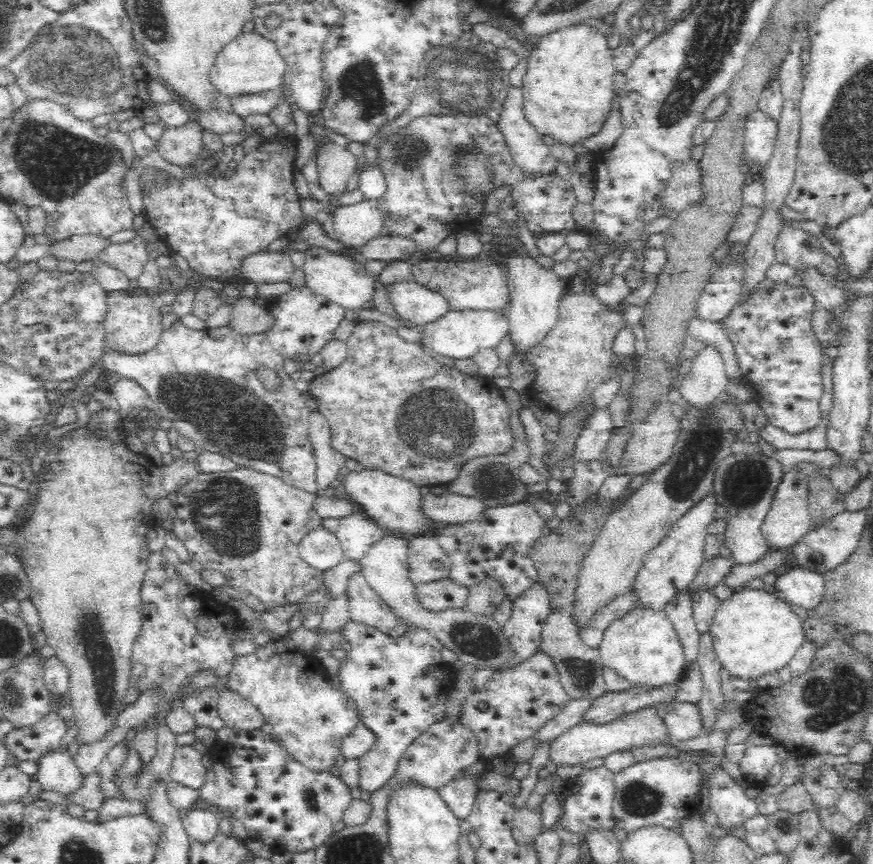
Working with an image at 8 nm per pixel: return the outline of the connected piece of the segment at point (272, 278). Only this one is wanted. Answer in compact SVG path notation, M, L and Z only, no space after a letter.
M266 250L244 257L238 271L248 282L258 285L285 282L295 268L289 254Z

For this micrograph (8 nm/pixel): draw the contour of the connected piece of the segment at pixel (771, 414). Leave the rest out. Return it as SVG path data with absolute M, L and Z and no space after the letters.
M774 284L770 288L756 290L743 305L731 311L729 319L722 324L732 345L734 363L740 376L745 376L751 388L754 388L754 394L758 394L758 400L754 401L764 410L769 425L792 435L816 429L824 414L819 405L823 393L821 345L812 329L812 316L816 308L822 309L822 306L806 288Z

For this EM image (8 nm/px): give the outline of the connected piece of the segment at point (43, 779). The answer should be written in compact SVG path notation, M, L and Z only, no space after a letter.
M64 750L46 754L37 764L39 772L34 779L44 790L56 791L69 800L84 784L84 773Z

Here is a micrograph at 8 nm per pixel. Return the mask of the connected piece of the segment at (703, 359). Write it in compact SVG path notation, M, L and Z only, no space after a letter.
M705 343L704 349L692 359L690 371L681 381L679 392L685 401L706 406L726 391L728 381L719 346Z

